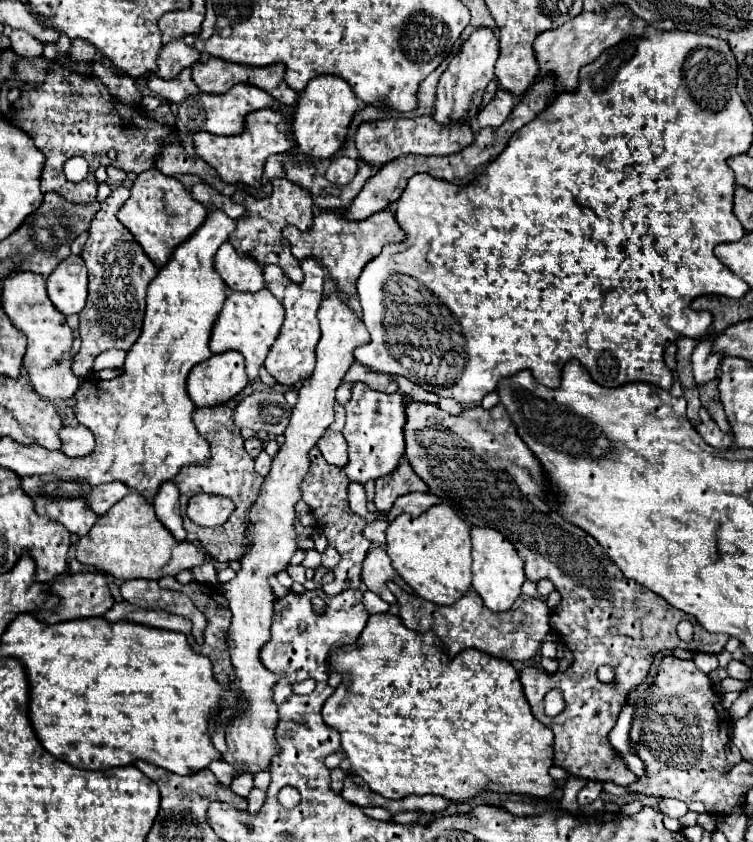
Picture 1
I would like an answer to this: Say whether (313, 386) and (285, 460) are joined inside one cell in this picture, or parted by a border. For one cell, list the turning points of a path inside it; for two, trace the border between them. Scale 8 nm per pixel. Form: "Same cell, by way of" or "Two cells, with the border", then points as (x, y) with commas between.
Same cell, by way of (303, 423)

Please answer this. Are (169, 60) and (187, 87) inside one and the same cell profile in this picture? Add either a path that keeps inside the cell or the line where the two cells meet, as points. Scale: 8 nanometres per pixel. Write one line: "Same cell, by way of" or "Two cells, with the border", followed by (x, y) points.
Two cells, with the border (155, 72), (155, 74), (158, 77), (160, 77), (160, 79), (171, 81), (172, 79), (177, 79), (178, 75), (186, 67), (191, 67)

